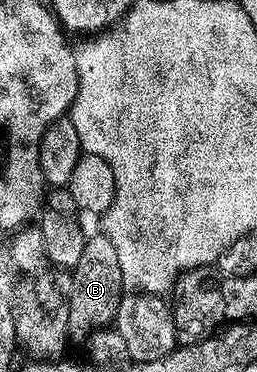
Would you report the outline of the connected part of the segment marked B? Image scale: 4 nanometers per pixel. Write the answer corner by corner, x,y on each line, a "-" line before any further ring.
104,235
87,236
84,251
80,255
80,263
72,266
71,277
68,277
68,337
71,342
85,342
97,329
105,329
117,318
118,308
124,296
124,286
120,275
120,255
116,255
116,247
112,247
112,239

